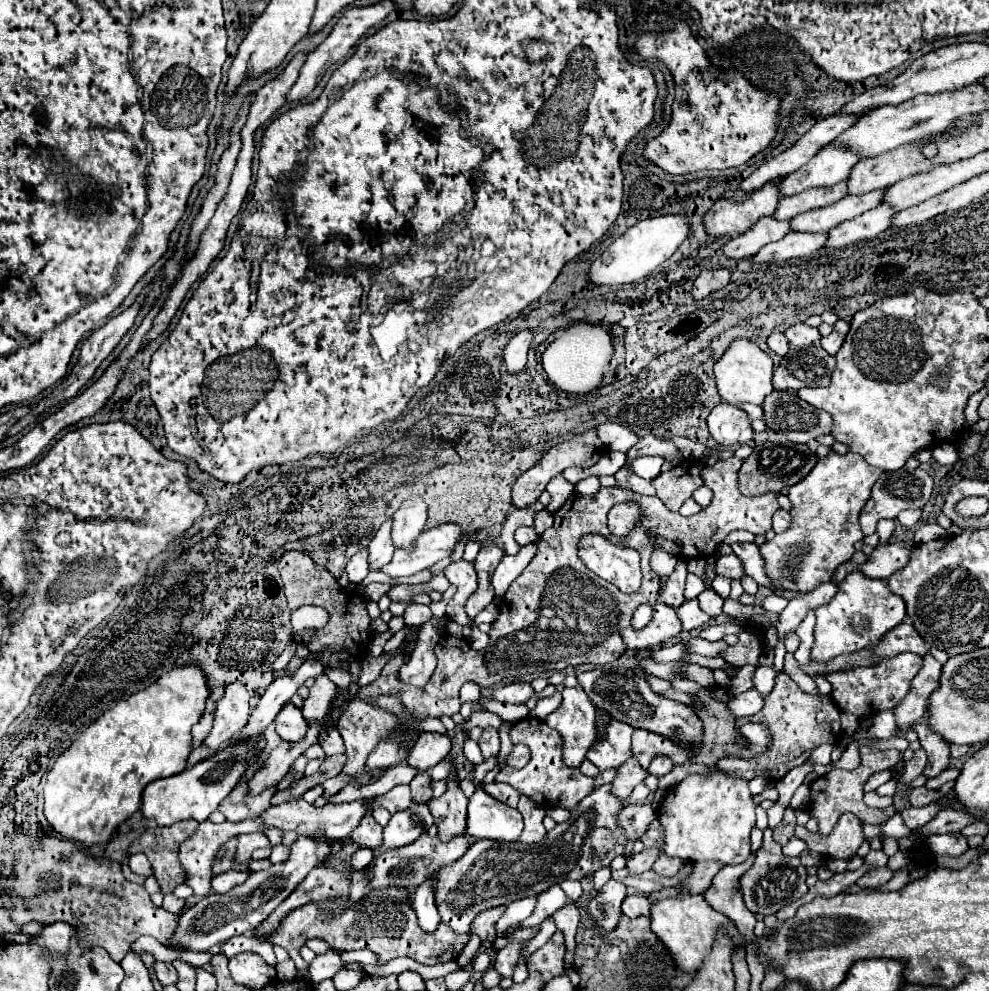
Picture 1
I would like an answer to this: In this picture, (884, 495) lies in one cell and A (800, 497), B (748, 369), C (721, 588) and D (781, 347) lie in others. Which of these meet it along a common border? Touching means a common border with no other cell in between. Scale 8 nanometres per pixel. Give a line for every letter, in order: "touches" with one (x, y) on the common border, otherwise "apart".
A: touches (865, 504)
B: apart
C: apart
D: apart

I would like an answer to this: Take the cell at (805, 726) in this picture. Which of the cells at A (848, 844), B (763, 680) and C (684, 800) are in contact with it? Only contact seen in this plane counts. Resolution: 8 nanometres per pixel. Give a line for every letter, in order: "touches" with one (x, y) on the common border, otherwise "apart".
A: apart
B: touches (773, 685)
C: touches (730, 775)

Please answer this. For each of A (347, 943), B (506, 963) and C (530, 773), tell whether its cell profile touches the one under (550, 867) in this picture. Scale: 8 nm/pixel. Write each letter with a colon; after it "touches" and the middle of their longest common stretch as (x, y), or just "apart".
A: touches (454, 930)
B: apart
C: touches (583, 798)

